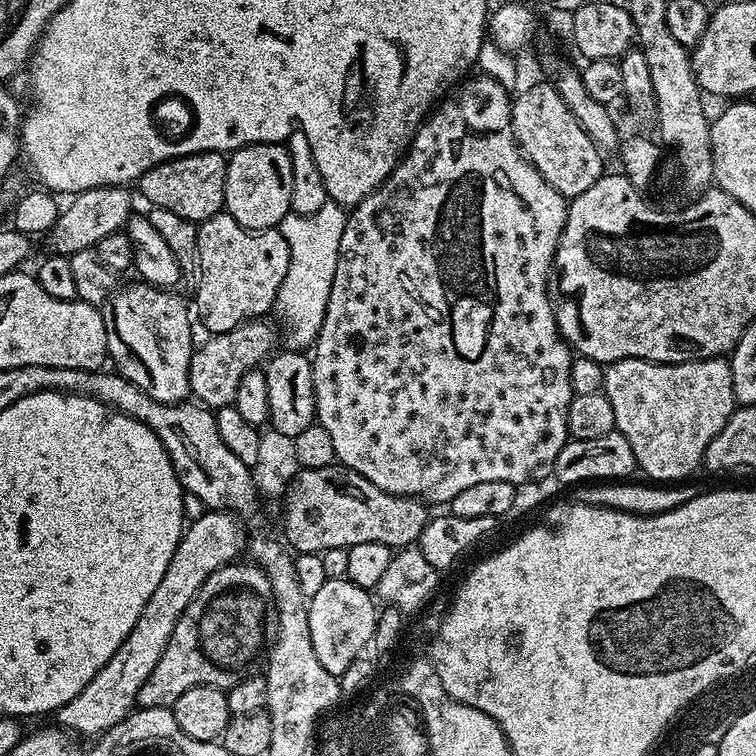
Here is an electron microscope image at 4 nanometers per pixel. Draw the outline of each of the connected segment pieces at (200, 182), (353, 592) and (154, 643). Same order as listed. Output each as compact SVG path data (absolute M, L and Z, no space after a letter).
M199 152L193 156L177 157L152 167L136 182L141 194L151 207L173 210L197 224L223 211L227 157L220 152Z
M329 580L307 601L310 637L318 662L337 678L362 654L362 646L370 642L378 619L377 601L369 589L349 580Z
M205 511L202 518L191 521L180 535L178 546L174 550L174 558L170 558L170 566L166 566L166 574L162 574L162 582L158 582L158 590L150 594L150 602L142 606L142 614L138 614L138 622L134 622L134 630L126 634L126 642L114 650L114 658L90 678L90 682L66 706L62 706L54 714L59 727L80 738L100 736L110 726L122 722L129 712L137 707L138 690L142 690L142 682L150 678L154 666L158 666L158 658L166 650L170 642L170 634L174 634L174 626L178 626L178 618L186 610L189 602L196 597L196 591L206 582L210 574L219 568L233 563L240 551L246 548L244 528L236 520L231 511Z

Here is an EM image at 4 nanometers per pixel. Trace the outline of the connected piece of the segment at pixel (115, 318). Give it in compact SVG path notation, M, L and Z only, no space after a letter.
M135 283L112 292L110 297L108 355L111 363L116 363L115 371L150 394L150 398L163 404L183 404L190 396L190 358L194 351L189 305L188 308L184 305L179 291Z

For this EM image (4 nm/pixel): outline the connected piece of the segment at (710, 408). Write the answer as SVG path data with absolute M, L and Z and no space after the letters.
M711 356L708 360L695 360L694 362L682 362L681 364L651 364L648 360L619 360L604 368L604 387L602 389L604 396L610 398L610 406L614 406L614 422L616 431L620 432L630 442L630 450L634 450L637 469L649 476L647 478L652 482L684 482L688 475L697 467L698 469L704 463L706 446L714 442L714 434L726 426L730 414L738 406L734 398L734 382L732 381L732 366L727 359Z

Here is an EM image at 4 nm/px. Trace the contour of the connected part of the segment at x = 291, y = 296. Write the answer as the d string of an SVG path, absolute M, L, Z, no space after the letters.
M329 203L322 206L314 214L298 214L289 211L279 222L282 238L286 238L290 250L290 266L286 270L286 278L282 278L282 286L276 295L275 315L280 315L284 323L282 328L282 344L288 350L308 350L313 347L322 330L322 318L326 314L326 302L330 302L330 286L334 282L334 270L338 266L338 246L342 242L342 230L346 230L348 212L343 204Z

